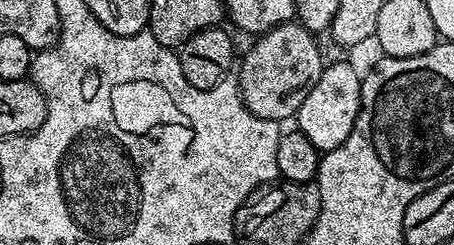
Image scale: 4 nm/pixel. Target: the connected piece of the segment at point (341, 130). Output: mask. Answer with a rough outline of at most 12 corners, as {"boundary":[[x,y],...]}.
{"boundary":[[322,66],[295,116],[324,153],[347,141],[361,108],[362,72]]}

